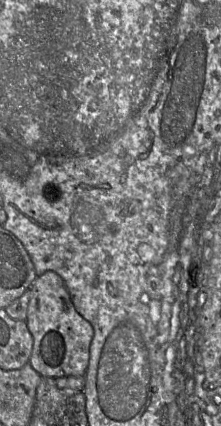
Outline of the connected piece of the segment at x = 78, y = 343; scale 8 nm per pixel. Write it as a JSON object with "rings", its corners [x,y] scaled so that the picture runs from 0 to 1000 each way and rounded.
{"rings":[[[244,636],[163,648],[136,676],[118,761],[149,791],[131,854],[190,885],[380,883],[425,772],[335,721],[290,660]]]}

